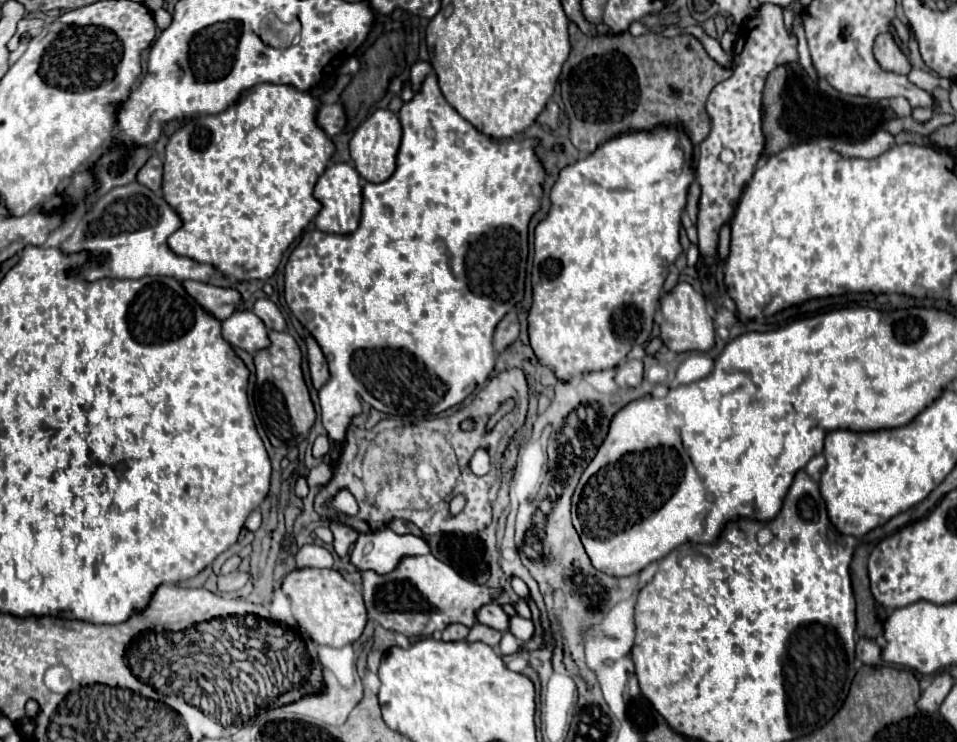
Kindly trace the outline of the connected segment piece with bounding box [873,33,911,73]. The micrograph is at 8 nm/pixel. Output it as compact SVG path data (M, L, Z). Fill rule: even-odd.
M883 33L875 39L875 47L873 47L873 57L875 61L881 65L883 71L889 71L889 59L903 59L905 65L901 65L903 73L907 73L911 69L909 61L905 61L907 57L901 53L901 49L897 47L897 43L893 41L891 33Z

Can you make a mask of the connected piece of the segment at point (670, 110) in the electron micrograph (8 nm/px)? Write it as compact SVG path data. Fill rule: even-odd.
M569 23L569 37L571 55L561 73L561 97L569 117L569 139L583 155L593 153L601 143L623 131L653 129L663 123L685 127L693 145L709 135L711 119L705 103L711 89L731 77L731 69L719 67L715 59L703 53L699 39L693 35L631 37L629 33L587 37L575 23Z

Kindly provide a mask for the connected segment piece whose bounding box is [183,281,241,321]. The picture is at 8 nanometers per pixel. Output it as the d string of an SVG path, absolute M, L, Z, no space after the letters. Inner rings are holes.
M183 281L183 285L187 293L219 321L227 319L241 305L241 293L233 287L215 287L199 281Z

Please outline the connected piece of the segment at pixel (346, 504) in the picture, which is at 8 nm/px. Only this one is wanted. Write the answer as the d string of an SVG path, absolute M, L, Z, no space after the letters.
M341 489L333 497L333 501L329 501L329 507L333 507L339 513L345 513L345 515L355 515L357 513L357 501L353 499L353 495L347 489Z

